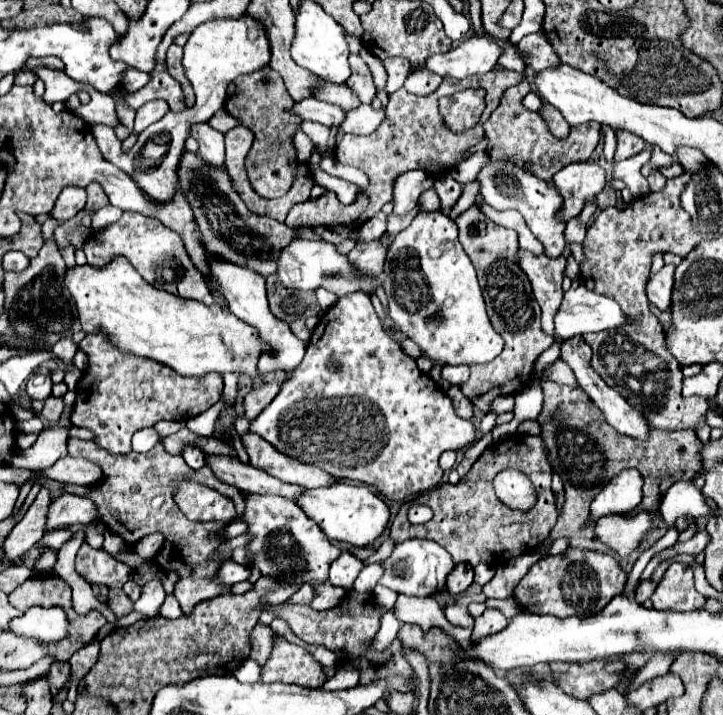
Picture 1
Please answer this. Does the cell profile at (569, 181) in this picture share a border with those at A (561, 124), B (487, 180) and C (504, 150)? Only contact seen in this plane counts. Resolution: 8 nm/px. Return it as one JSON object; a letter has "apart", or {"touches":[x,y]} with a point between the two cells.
{"A":"apart","B":{"touches":[563,201]},"C":{"touches":[571,163]}}

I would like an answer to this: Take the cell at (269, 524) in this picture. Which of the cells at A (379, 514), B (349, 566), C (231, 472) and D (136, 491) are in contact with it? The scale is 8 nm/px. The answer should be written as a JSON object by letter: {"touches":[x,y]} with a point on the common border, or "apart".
{"A":{"touches":[318,526]},"B":{"touches":[331,564]},"C":{"touches":[270,494]},"D":{"touches":[244,504]}}

